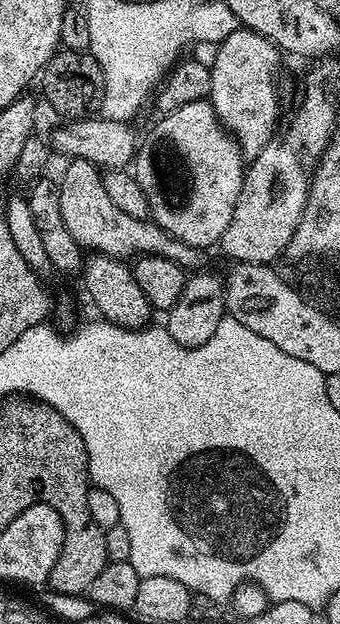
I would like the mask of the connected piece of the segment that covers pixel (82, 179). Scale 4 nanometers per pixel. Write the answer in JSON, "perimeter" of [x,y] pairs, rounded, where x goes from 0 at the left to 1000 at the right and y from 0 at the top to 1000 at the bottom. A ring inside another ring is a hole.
{"perimeter":[[[229,253],[200,263],[209,264],[188,272],[185,290],[168,295],[179,317],[179,349],[191,349],[191,362],[203,362],[203,375],[215,375],[235,397],[276,401],[306,410],[335,410],[359,418],[371,418],[374,410],[479,410],[541,433],[588,428],[588,399],[509,381],[482,365],[459,362],[453,353],[391,349],[335,327],[303,296],[303,276],[282,264]]]}

